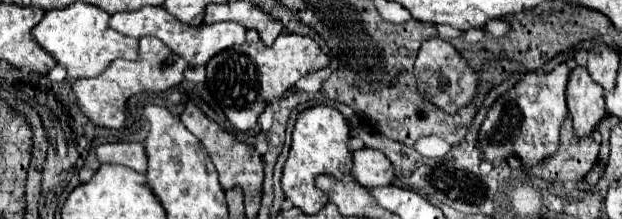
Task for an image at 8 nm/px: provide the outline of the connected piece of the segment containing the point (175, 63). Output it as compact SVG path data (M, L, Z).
M145 36L141 38L141 54L135 62L115 60L103 74L95 78L79 78L73 82L73 92L83 114L97 126L123 128L127 120L127 100L139 92L165 92L183 80L183 70L189 68L181 56L171 52L161 40Z

